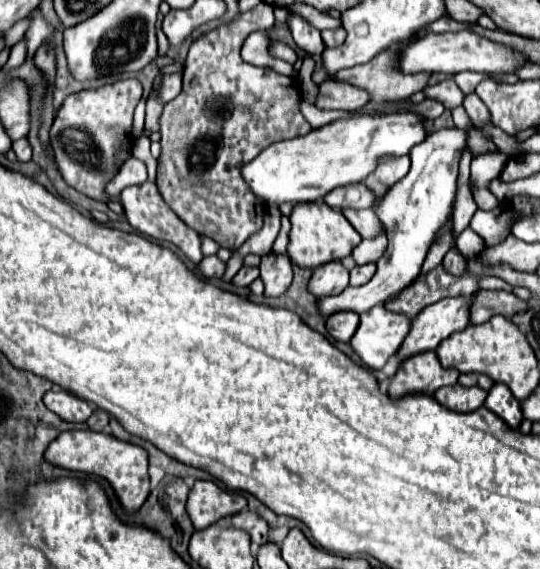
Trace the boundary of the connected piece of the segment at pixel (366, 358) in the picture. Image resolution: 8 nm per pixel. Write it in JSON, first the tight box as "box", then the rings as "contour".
{"box":[351,305,411,369],"contour":[[[377,305],[361,313],[361,323],[351,337],[351,347],[369,369],[383,369],[387,359],[399,351],[409,329],[411,319]]]}

